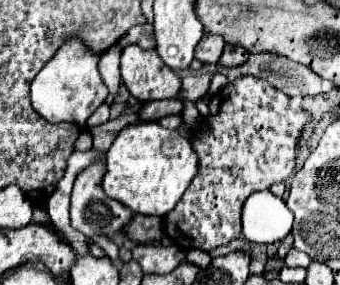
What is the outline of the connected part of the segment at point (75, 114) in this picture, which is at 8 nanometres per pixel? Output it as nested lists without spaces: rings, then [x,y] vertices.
[[[76,37],[64,43],[32,81],[32,107],[48,123],[76,123],[86,127],[88,117],[106,101],[108,89],[98,73],[98,55],[92,55]]]

